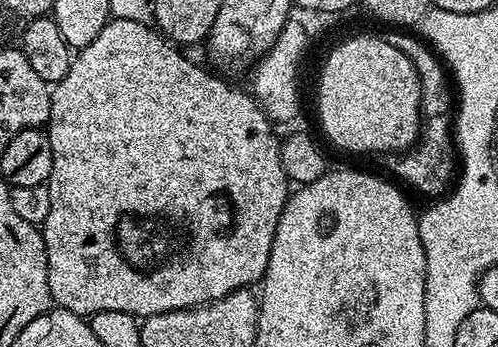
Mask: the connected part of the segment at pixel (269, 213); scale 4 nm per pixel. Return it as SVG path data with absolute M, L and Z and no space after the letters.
M112 17L105 28L101 28L97 40L72 57L69 72L65 72L62 80L54 83L51 118L45 127L53 152L53 168L45 183L51 203L41 221L41 229L47 249L51 301L60 310L82 316L97 312L129 312L142 320L161 312L206 306L235 290L246 290L263 281L277 224L289 197L289 179L281 164L280 135L275 135L276 127L255 101L253 93L243 91L239 86L230 86L225 79L194 66L182 53L186 54L164 38L158 29L137 20Z

